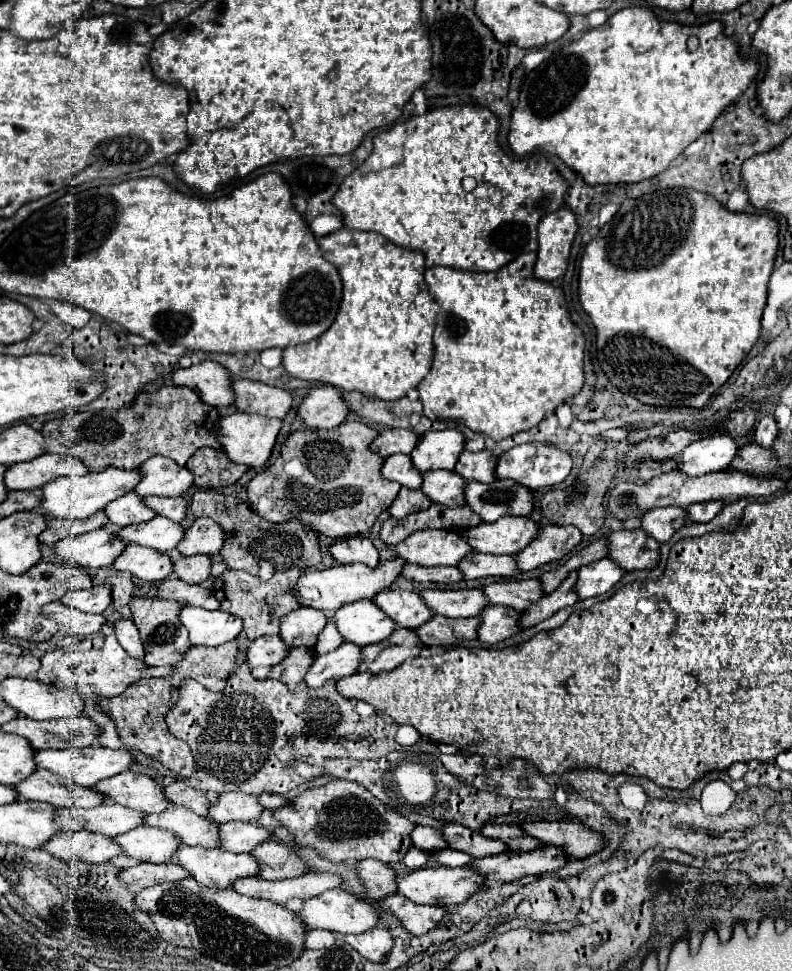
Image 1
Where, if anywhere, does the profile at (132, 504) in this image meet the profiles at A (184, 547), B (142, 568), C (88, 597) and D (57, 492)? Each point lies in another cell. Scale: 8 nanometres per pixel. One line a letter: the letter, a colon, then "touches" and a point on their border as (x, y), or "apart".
A: apart
B: apart
C: apart
D: touches (116, 498)

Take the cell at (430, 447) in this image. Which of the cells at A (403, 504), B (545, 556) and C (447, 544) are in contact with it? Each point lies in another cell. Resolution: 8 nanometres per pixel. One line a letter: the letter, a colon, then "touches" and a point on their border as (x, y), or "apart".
A: apart
B: apart
C: apart

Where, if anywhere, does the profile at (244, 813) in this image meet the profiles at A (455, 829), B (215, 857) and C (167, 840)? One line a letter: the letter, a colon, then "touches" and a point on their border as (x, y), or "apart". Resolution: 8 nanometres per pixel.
A: apart
B: apart
C: apart

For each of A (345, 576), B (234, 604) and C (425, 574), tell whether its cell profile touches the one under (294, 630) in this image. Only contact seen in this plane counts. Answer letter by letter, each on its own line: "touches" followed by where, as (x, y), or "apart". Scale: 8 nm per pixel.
A: touches (316, 609)
B: touches (285, 615)
C: apart

